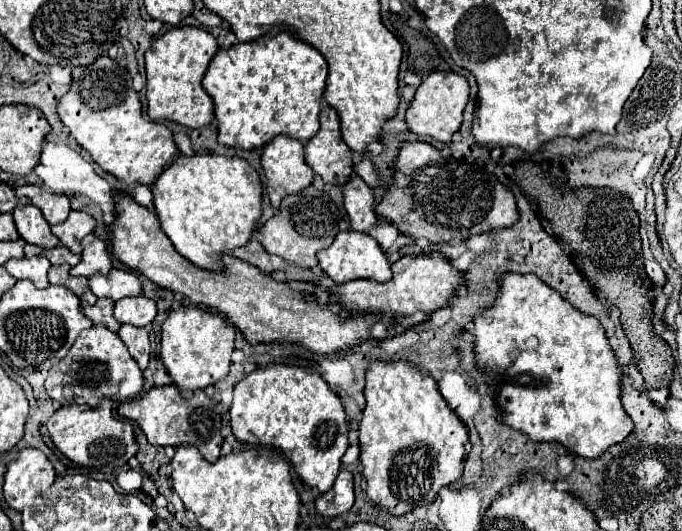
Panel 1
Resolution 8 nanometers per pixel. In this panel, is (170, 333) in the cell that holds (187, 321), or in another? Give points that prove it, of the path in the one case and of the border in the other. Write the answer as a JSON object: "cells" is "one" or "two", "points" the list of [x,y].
{"cells":"one","points":[[184,332]]}

